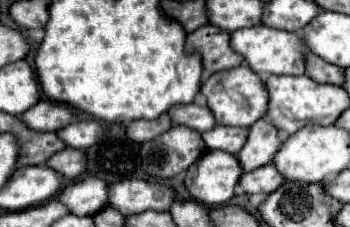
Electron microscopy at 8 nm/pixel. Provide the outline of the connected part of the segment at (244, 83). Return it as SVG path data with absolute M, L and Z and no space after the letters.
M239 65L227 71L213 73L207 81L201 83L201 93L207 99L207 107L211 109L215 121L219 125L237 125L251 127L257 119L267 111L267 89L259 75L255 75L247 65Z

